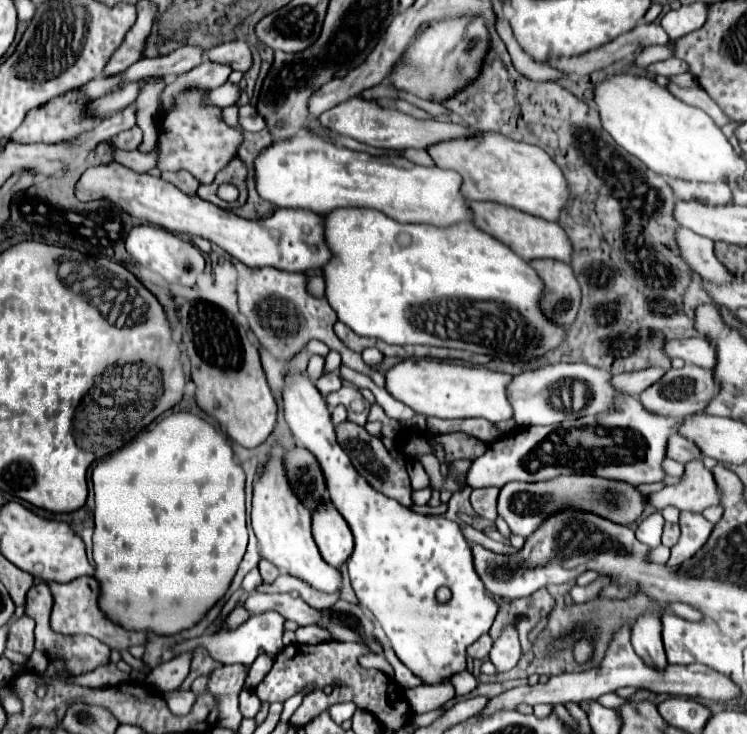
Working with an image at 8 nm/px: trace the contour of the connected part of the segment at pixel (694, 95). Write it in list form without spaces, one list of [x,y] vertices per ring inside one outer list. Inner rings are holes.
[[[669,80],[669,92],[673,94],[673,96],[677,96],[679,100],[683,100],[685,104],[689,104],[689,106],[695,106],[695,108],[701,108],[703,112],[707,112],[719,126],[723,126],[723,124],[727,124],[729,120],[725,118],[725,114],[721,112],[721,108],[709,98],[709,94],[699,86],[699,84],[695,84],[695,86],[691,86],[691,88],[681,88],[681,86],[677,86],[675,82],[671,82]]]

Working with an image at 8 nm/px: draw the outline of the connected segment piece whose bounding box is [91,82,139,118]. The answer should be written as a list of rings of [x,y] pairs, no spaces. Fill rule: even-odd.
[[[127,82],[127,86],[123,90],[117,90],[113,94],[105,94],[101,96],[99,100],[95,100],[91,104],[93,112],[101,118],[105,116],[107,112],[117,112],[117,110],[123,110],[125,106],[133,104],[135,102],[135,96],[139,92],[139,84],[137,82]]]

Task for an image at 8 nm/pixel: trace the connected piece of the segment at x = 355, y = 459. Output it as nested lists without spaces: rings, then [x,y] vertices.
[[[343,422],[341,426],[337,426],[337,442],[345,448],[345,452],[349,454],[355,470],[365,476],[365,480],[381,494],[385,494],[387,498],[393,498],[397,502],[401,502],[403,506],[411,506],[411,484],[409,484],[409,476],[407,476],[407,460],[399,460],[395,462],[391,458],[391,454],[387,452],[387,448],[383,446],[383,442],[377,436],[371,436],[365,428],[353,424],[353,422]]]

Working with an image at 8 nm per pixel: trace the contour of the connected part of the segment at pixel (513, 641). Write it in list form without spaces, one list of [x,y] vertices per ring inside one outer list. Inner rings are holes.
[[[505,624],[499,638],[493,642],[489,658],[495,664],[497,672],[507,672],[519,662],[519,656],[521,656],[521,644],[517,628],[515,624]]]

